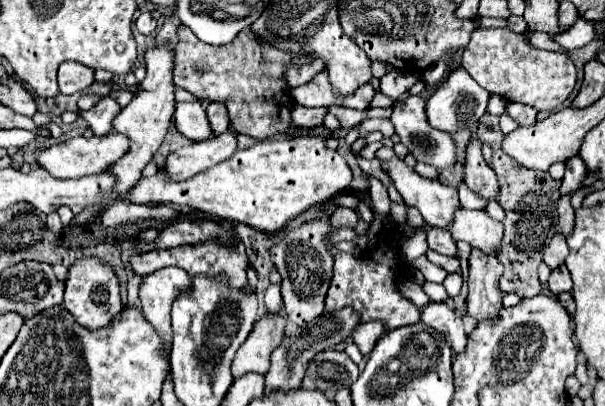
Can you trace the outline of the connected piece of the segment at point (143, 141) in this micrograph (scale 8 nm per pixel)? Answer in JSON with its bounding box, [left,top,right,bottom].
[109,42,175,192]

